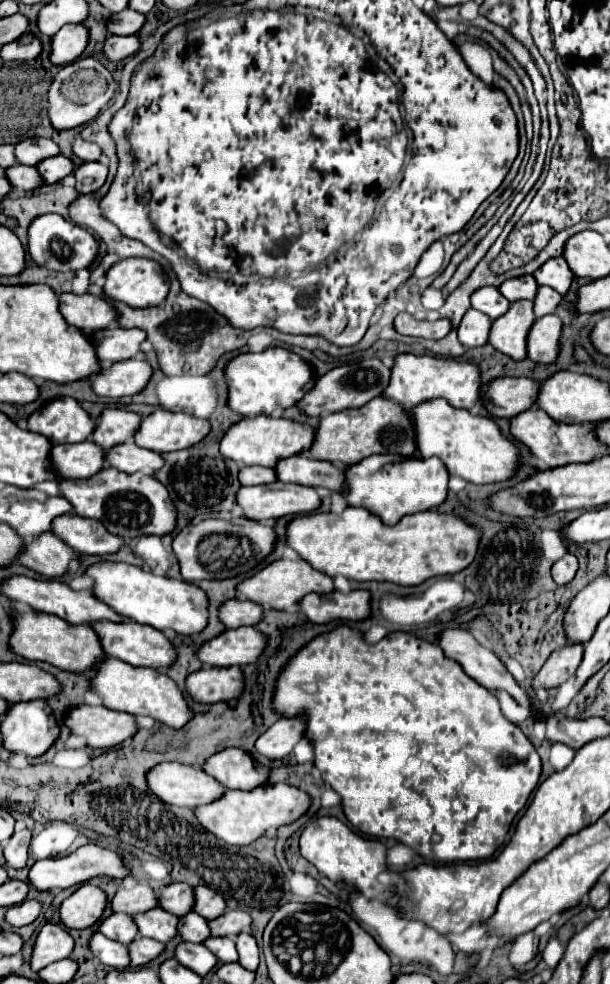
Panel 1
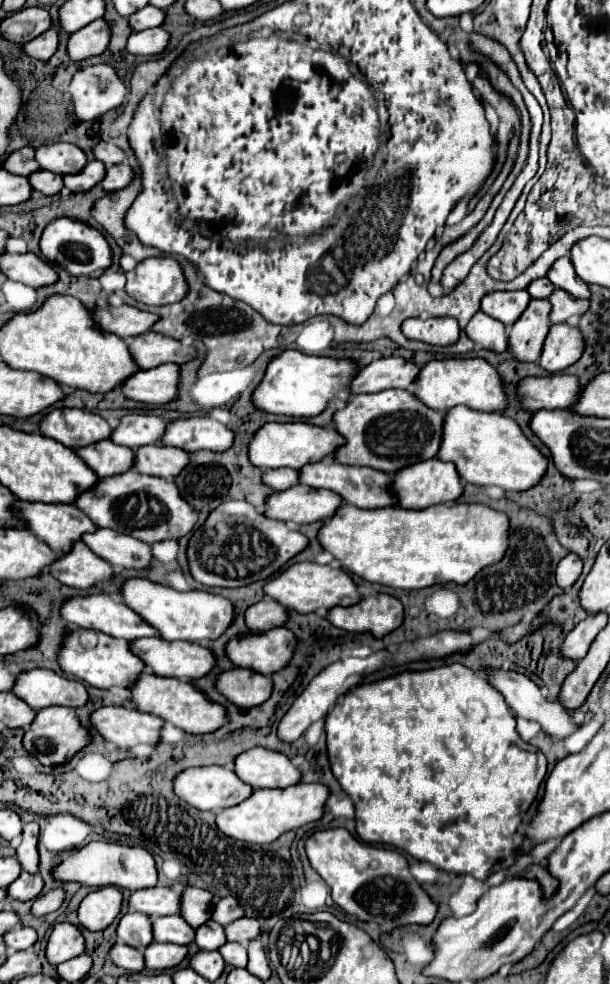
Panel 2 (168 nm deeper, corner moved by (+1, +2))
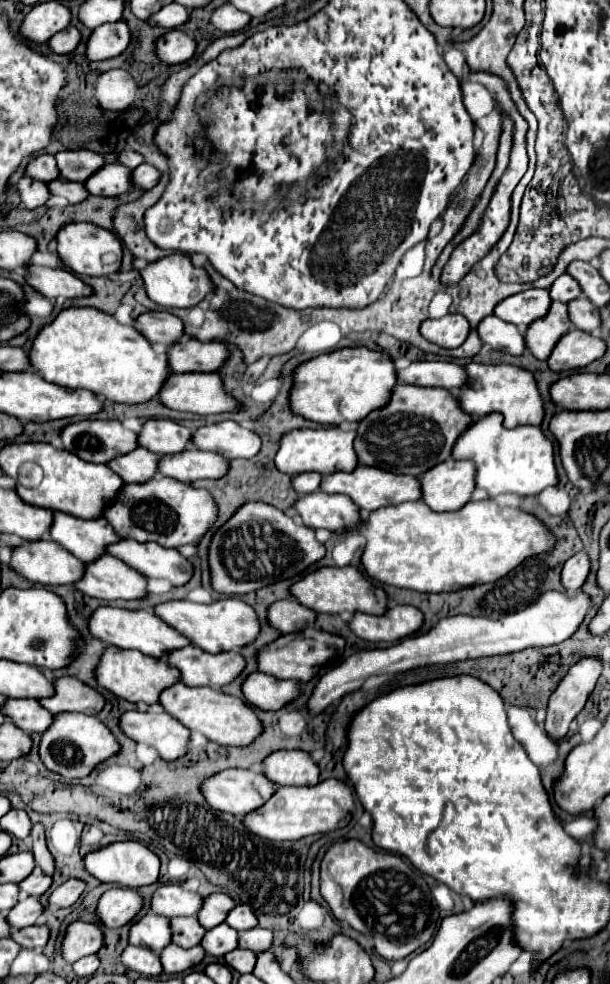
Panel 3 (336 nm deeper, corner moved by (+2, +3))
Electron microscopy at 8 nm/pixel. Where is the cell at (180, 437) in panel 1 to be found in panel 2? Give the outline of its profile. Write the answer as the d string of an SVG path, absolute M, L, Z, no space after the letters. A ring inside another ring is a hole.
M191 417L173 421L167 425L167 431L163 435L165 445L173 445L189 453L201 449L221 453L229 449L233 441L235 441L233 431L211 417Z

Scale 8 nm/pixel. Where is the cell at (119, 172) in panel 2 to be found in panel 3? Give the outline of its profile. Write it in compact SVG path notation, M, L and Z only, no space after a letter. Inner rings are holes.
M140 164L138 168L132 170L130 178L132 178L134 188L138 188L138 190L150 190L158 182L160 172L154 166L150 166L150 164Z

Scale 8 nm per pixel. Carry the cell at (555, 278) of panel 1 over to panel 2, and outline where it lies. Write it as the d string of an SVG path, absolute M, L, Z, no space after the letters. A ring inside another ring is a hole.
M561 257L555 261L555 265L549 269L547 279L553 281L555 287L565 289L567 293L571 293L577 299L591 299L591 291L589 285L585 281L581 281L581 277L577 277L573 263L569 257Z

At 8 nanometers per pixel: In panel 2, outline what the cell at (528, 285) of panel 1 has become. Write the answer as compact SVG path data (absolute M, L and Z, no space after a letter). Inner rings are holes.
M543 277L543 279L535 279L535 281L527 287L527 291L531 293L531 297L535 297L535 299L547 299L547 297L553 293L553 289L555 289L555 285L553 285L551 281L547 281L545 277Z

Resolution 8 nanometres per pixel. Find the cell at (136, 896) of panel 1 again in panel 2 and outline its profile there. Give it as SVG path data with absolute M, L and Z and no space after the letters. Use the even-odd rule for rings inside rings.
M151 887L133 891L129 899L131 911L145 913L149 917L177 915L181 907L181 891L183 887Z

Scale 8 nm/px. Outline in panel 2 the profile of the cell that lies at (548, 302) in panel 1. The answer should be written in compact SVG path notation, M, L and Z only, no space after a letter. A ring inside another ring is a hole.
M561 289L553 291L549 301L553 305L553 311L551 311L551 321L553 323L565 323L571 317L581 317L589 309L587 299L577 299L571 293L565 293Z

